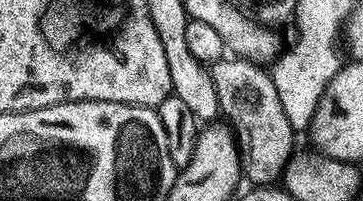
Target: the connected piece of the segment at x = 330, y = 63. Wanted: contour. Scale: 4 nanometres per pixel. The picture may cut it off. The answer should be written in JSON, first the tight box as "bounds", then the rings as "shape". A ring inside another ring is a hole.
{"bounds":[271,28,338,130],"shape":[[[305,28],[301,32],[295,46],[290,52],[284,52],[272,65],[271,75],[273,85],[279,94],[279,102],[283,102],[283,110],[294,130],[308,129],[313,120],[313,111],[321,101],[321,95],[327,85],[333,81],[337,73],[334,55],[338,29],[334,28]]]}

